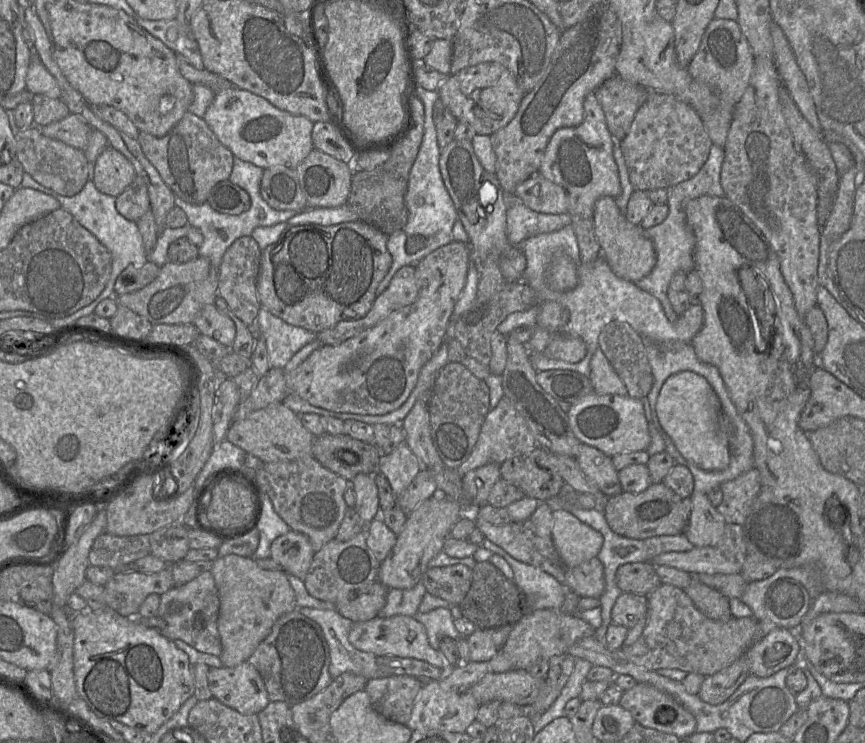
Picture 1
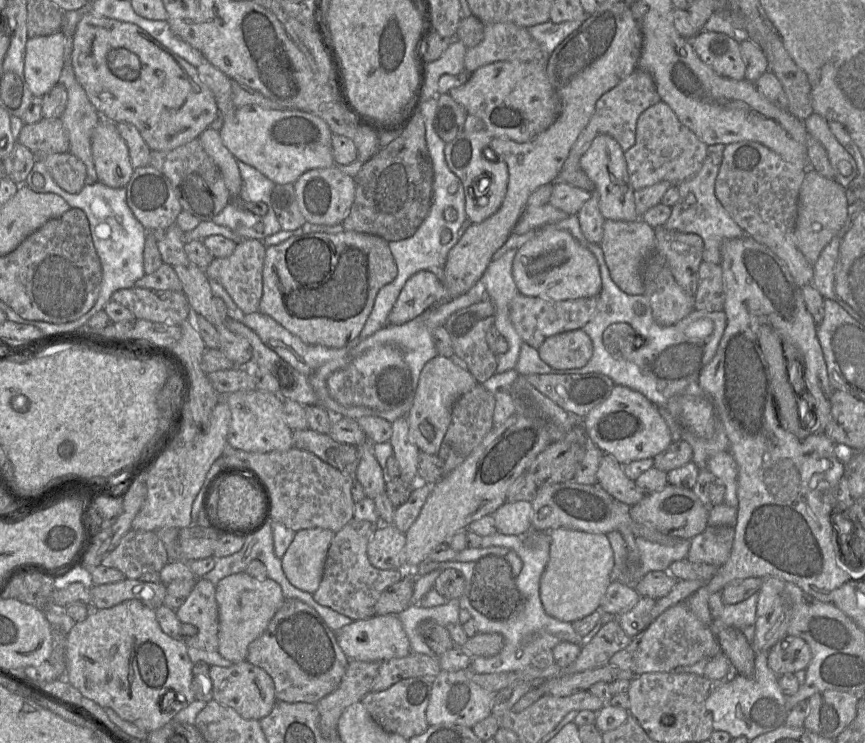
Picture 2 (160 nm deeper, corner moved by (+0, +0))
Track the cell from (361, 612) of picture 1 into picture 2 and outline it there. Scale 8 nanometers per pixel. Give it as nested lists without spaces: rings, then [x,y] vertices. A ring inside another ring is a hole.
[[[410,574],[386,588],[375,604],[376,615],[398,615],[412,604],[414,579]]]

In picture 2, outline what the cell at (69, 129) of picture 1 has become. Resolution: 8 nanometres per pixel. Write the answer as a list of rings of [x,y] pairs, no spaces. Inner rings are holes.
[[[60,118],[41,119],[34,124],[25,124],[17,139],[37,159],[54,153],[69,152],[69,140]]]

